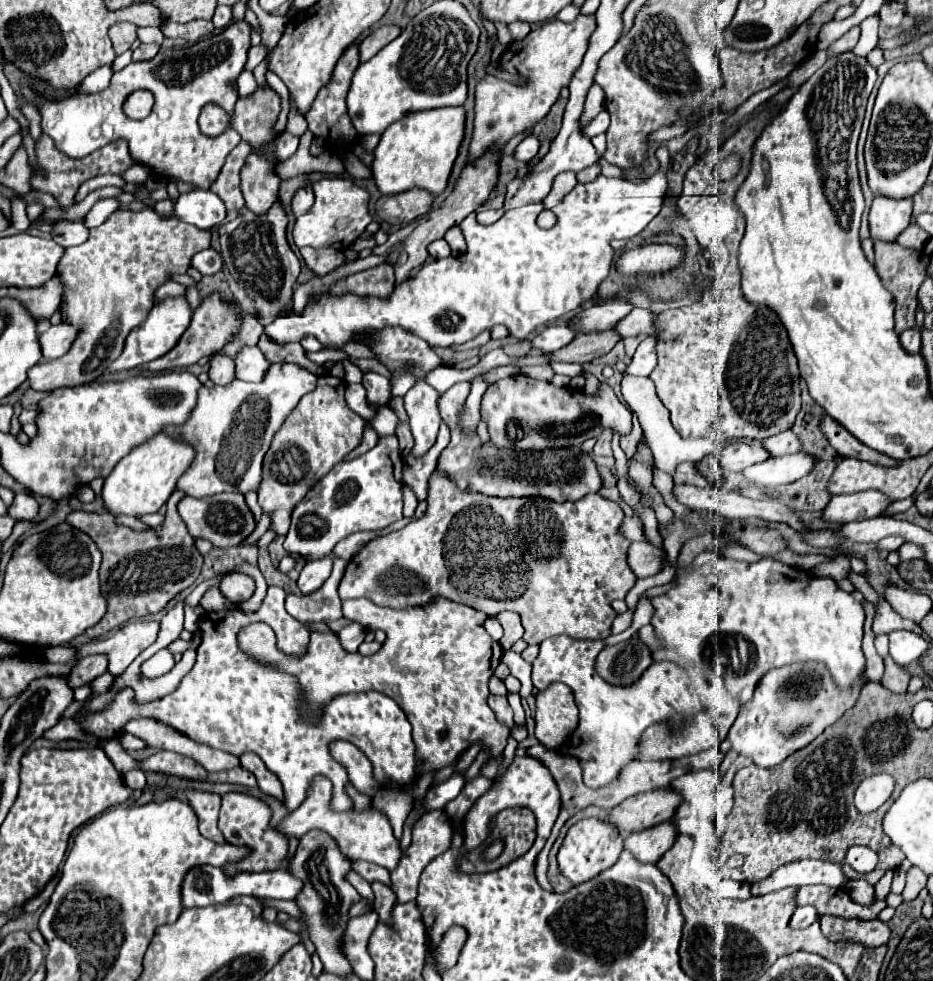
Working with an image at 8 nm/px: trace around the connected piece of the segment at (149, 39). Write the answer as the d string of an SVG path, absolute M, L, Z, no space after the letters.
M138 27L137 37L144 44L156 43L161 45L164 35L159 27Z

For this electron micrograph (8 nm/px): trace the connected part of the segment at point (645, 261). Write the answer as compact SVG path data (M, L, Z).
M649 244L649 246L625 252L617 260L617 268L623 274L635 274L639 270L665 272L675 268L681 262L681 256L683 252L671 244Z

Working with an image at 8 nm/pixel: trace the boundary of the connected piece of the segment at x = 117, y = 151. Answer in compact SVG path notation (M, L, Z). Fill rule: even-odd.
M43 134L41 140L37 142L35 154L37 154L39 166L43 166L43 168L47 170L47 176L39 176L39 174L33 172L31 184L33 184L33 188L39 190L39 192L51 192L51 194L59 200L61 208L69 208L69 206L75 204L75 200L73 200L73 198L75 198L75 192L77 192L77 188L79 188L85 180L89 180L89 178L93 178L93 176L99 176L99 174L123 174L129 166L133 166L133 160L131 160L131 156L129 156L127 142L125 142L125 140L111 142L111 144L103 146L103 148L99 148L99 150L91 152L89 156L79 158L79 160L61 154L61 152L59 152L57 148L53 148L53 146L55 146L53 140L47 138L45 134Z

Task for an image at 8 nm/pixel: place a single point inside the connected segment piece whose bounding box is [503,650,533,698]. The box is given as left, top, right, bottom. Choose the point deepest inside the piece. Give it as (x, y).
(519, 668)

